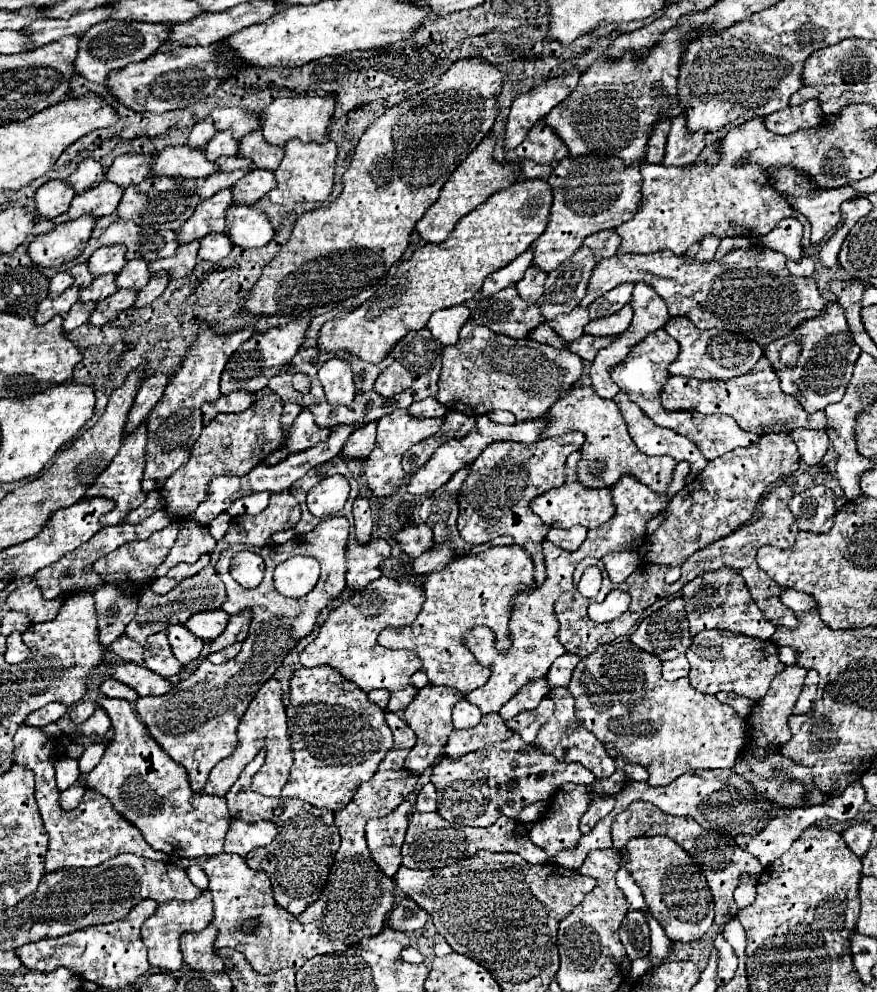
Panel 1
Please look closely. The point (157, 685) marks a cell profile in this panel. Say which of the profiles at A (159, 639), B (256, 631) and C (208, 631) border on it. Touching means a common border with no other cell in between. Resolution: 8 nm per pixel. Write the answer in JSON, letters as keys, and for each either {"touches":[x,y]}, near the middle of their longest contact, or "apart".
{"A":{"touches":[154,672]},"B":{"touches":[158,695]},"C":"apart"}

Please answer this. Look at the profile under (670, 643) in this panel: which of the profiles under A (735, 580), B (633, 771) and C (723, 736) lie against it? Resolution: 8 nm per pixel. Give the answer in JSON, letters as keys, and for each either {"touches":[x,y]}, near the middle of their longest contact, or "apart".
{"A":{"touches":[685,615]},"B":"apart","C":{"touches":[645,650]}}

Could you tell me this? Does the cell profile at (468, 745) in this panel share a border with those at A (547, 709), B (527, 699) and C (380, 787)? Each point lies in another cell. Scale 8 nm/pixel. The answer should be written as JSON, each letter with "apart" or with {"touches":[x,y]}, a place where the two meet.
{"A":{"touches":[508,727]},"B":{"touches":[501,717]},"C":"apart"}

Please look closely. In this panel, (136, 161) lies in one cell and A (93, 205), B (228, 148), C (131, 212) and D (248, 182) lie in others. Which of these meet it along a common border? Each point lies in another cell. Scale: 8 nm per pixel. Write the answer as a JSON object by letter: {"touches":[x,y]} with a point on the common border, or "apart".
{"A":{"touches":[115,183]},"B":"apart","C":{"touches":[139,183]},"D":"apart"}

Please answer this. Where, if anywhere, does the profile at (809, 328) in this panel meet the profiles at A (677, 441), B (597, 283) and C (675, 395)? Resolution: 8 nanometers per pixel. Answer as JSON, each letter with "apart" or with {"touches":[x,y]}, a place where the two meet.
{"A":"apart","B":{"touches":[816,316]},"C":{"touches":[785,392]}}

